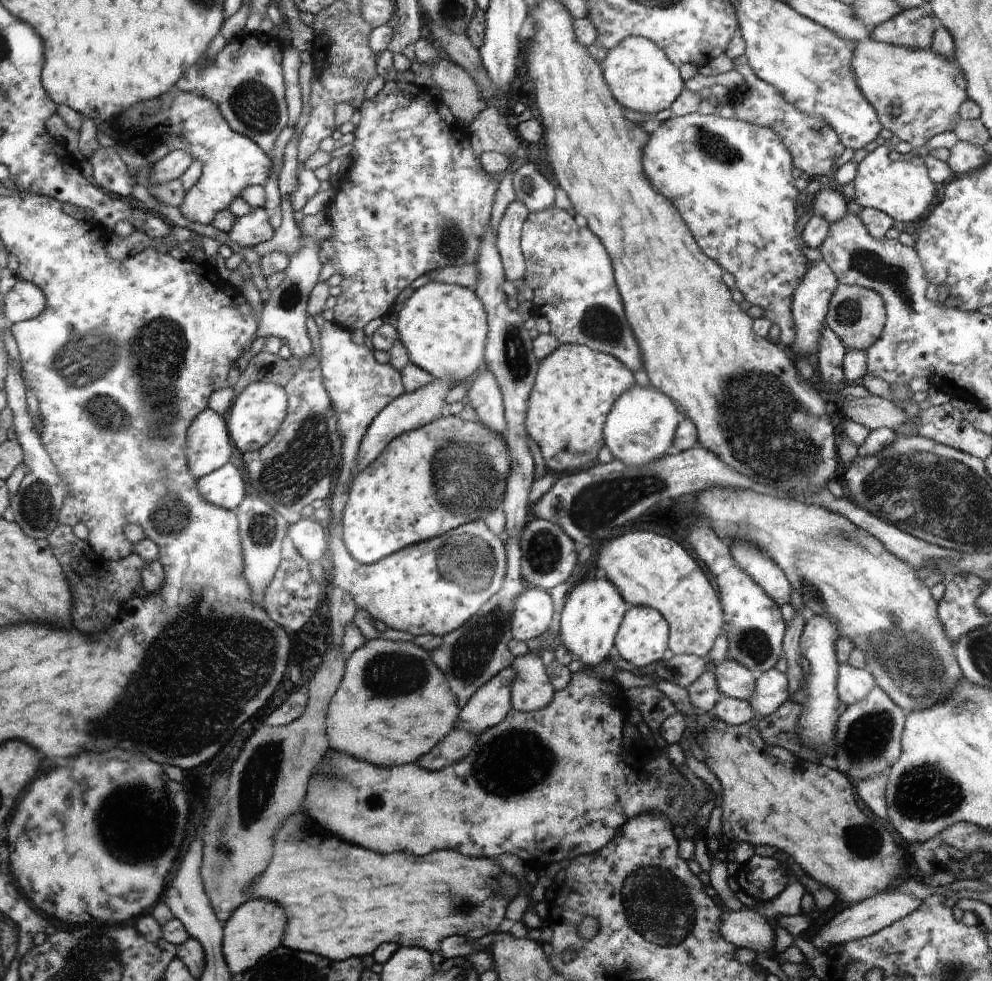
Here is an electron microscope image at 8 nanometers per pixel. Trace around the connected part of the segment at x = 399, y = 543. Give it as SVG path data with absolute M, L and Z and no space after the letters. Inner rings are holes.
M450 415L449 417L440 417L423 427L413 431L403 432L400 436L391 440L387 447L371 462L368 463L360 472L356 474L351 482L348 494L348 501L345 504L344 518L342 525L343 542L359 563L369 565L384 560L389 554L394 554L397 550L404 549L410 545L417 545L422 540L429 541L430 538L448 533L449 530L456 529L458 525L467 523L476 519L484 519L484 508L492 510L499 502L503 502L503 496L506 492L506 480L511 471L511 460L507 450L507 444L502 435L497 435L489 431L482 423L463 421L459 415Z

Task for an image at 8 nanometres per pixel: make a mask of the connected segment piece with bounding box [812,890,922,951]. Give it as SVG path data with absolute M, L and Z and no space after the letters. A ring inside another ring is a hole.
M898 890L875 894L833 915L827 924L816 934L812 943L819 949L827 951L832 946L843 945L850 941L866 938L890 926L893 922L912 914L921 905L921 901L910 893L903 893Z

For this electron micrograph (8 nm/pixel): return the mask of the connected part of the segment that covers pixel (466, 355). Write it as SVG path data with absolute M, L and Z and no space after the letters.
M429 281L416 289L405 300L397 320L398 340L406 347L410 360L416 366L430 371L436 379L450 379L453 384L464 382L485 358L487 339L487 314L478 295L469 287Z

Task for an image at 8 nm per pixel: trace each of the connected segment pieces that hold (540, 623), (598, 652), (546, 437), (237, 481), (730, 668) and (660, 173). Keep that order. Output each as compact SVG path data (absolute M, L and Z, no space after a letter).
M526 586L515 602L513 638L525 642L536 636L546 636L554 616L553 612L550 592L538 587Z
M587 577L566 595L568 600L561 611L558 642L571 652L574 659L588 667L598 666L609 658L615 636L625 612L632 606L626 602L614 583L606 577Z
M562 343L539 361L527 406L525 429L540 447L547 472L570 474L580 471L598 456L605 444L603 426L606 417L614 401L634 383L633 372L621 360L589 346Z
M232 462L221 466L206 477L197 479L197 486L206 502L226 510L235 510L246 496L242 476Z
M732 659L710 664L715 674L718 690L729 697L738 700L749 700L755 689L756 675L740 663Z
M689 113L679 117L670 117L660 123L659 128L656 128L652 134L649 134L646 144L644 145L644 154L642 154L642 166L644 172L648 176L648 180L652 182L652 186L664 194L666 198L676 198L672 200L672 204L676 206L676 210L680 212L680 216L684 218L684 222L688 224L692 236L696 238L700 250L715 260L724 272L730 272L734 275L738 290L744 294L745 300L750 304L764 308L764 316L771 320L773 324L780 327L779 340L788 345L792 345L797 338L797 328L793 321L791 313L791 300L794 289L798 286L800 279L805 275L808 260L802 254L802 248L805 247L804 241L801 239L801 234L797 235L796 230L796 198L799 191L794 187L795 178L792 177L791 171L794 168L791 159L791 154L788 152L786 145L782 139L773 131L766 127L759 127L746 121L740 121L736 118L725 119L720 114L716 115L700 115L700 113Z

